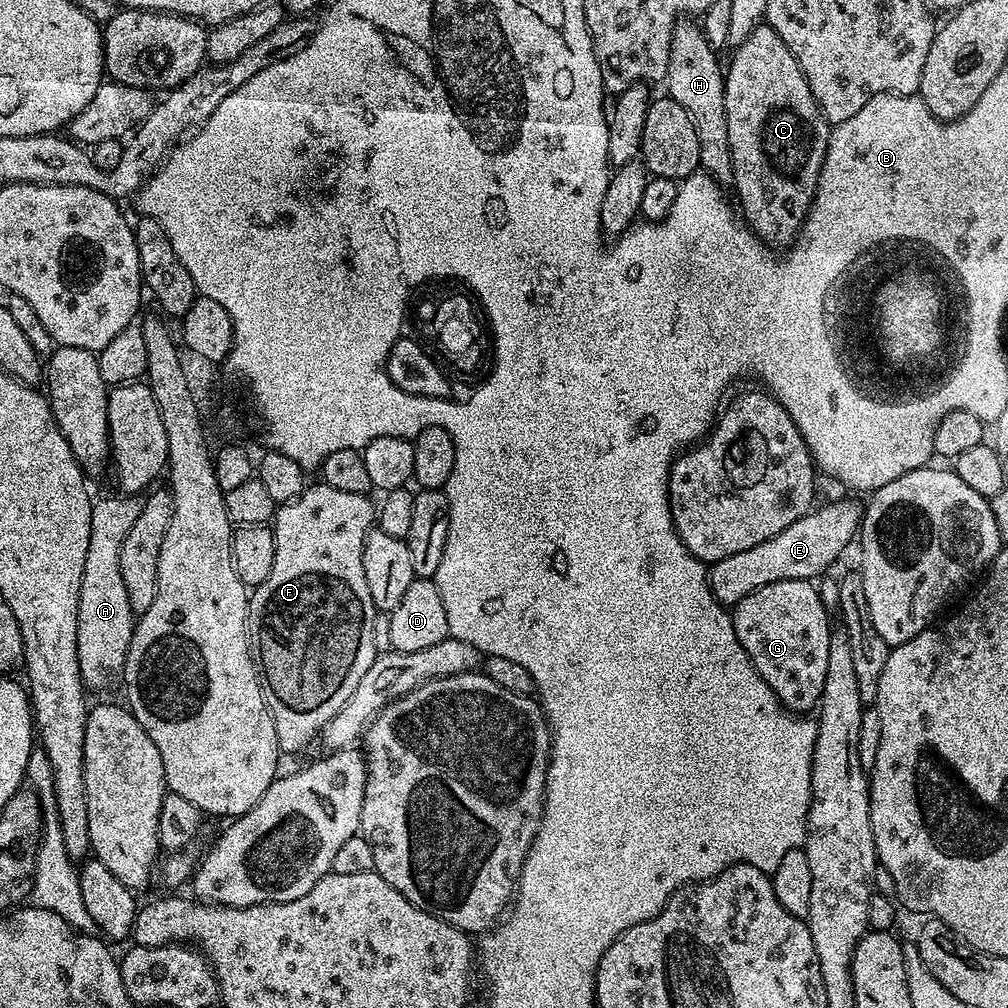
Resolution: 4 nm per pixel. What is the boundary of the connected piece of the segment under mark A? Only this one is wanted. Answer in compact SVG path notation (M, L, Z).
M130 494L118 498L97 499L92 506L90 543L82 574L80 609L78 610L78 662L85 685L103 680L104 672L123 669L132 641L134 613L122 582L120 554L122 542L145 505L144 496Z

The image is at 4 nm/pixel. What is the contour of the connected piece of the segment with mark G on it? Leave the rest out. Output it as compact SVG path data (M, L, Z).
M811 579L779 580L754 589L746 598L742 598L731 609L733 630L746 650L750 659L765 682L774 690L774 694L785 709L798 714L808 714L817 707L820 695L824 693L826 682L826 662L830 662L830 638L833 625L828 625L828 612L824 609L824 600Z

